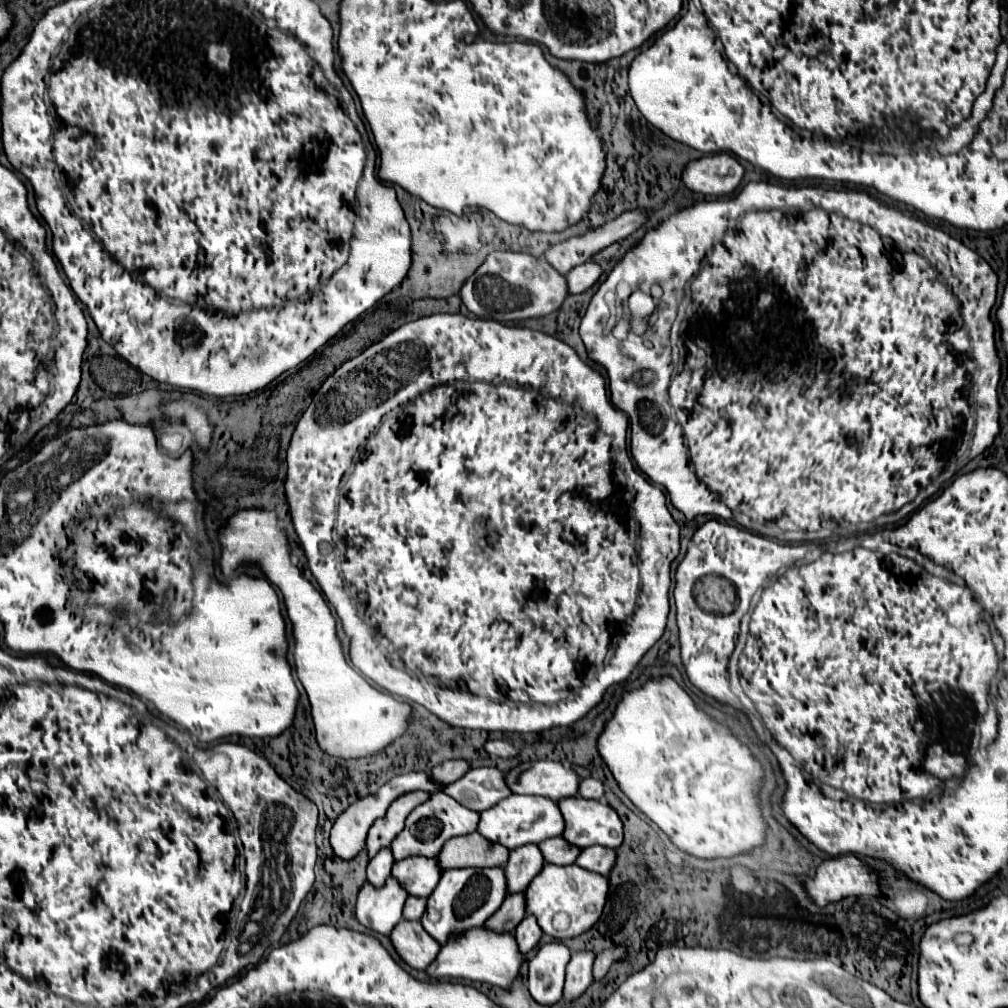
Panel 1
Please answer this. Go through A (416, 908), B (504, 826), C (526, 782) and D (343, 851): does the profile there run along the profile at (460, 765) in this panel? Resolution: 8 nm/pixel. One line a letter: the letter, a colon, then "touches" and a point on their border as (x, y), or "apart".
A: apart
B: apart
C: apart
D: touches (435, 782)

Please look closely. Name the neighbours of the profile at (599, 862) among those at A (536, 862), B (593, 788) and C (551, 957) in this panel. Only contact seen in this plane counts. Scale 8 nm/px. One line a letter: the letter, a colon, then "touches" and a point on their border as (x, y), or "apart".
A: apart
B: apart
C: apart

